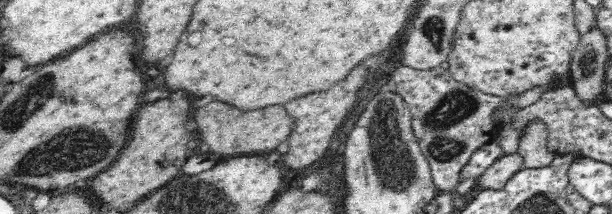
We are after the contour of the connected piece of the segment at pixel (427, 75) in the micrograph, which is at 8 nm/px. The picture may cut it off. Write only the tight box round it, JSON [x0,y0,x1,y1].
[393,65,542,193]

